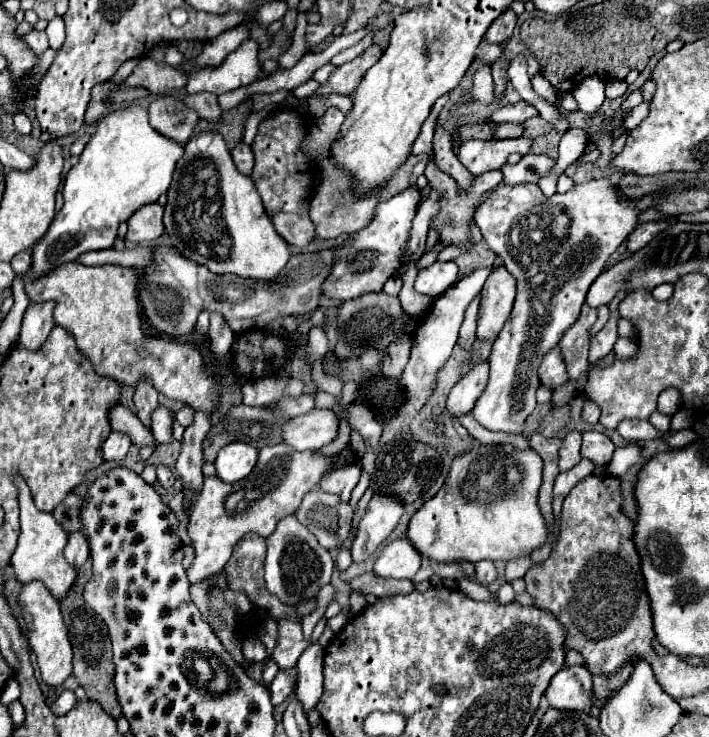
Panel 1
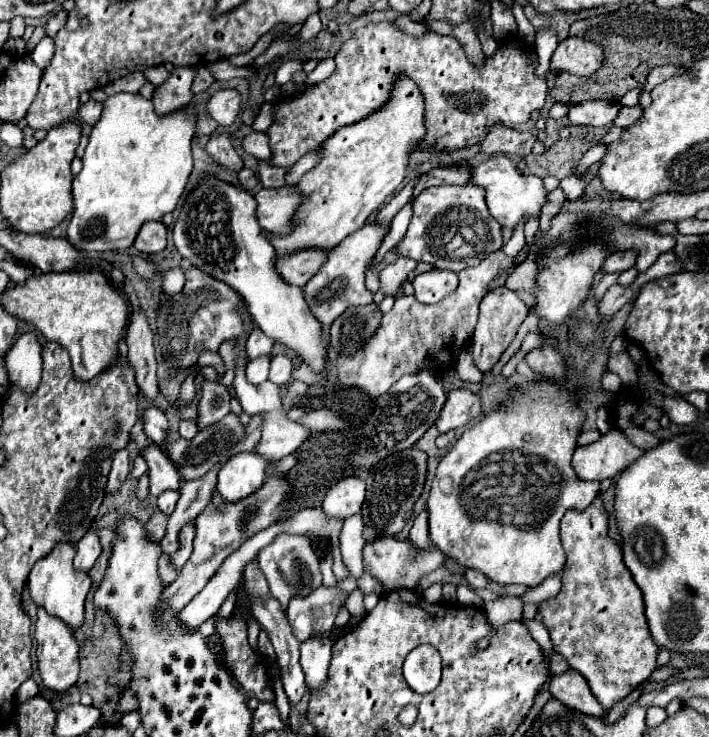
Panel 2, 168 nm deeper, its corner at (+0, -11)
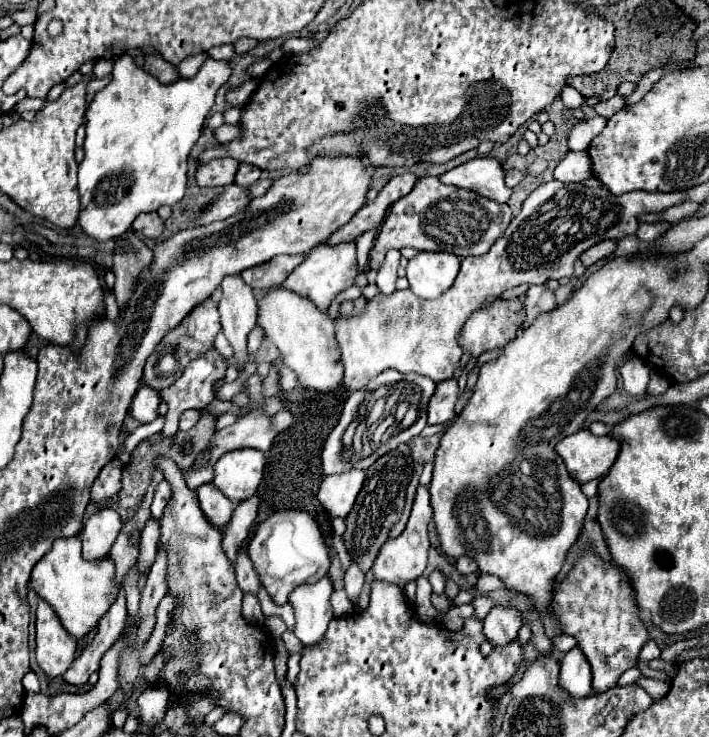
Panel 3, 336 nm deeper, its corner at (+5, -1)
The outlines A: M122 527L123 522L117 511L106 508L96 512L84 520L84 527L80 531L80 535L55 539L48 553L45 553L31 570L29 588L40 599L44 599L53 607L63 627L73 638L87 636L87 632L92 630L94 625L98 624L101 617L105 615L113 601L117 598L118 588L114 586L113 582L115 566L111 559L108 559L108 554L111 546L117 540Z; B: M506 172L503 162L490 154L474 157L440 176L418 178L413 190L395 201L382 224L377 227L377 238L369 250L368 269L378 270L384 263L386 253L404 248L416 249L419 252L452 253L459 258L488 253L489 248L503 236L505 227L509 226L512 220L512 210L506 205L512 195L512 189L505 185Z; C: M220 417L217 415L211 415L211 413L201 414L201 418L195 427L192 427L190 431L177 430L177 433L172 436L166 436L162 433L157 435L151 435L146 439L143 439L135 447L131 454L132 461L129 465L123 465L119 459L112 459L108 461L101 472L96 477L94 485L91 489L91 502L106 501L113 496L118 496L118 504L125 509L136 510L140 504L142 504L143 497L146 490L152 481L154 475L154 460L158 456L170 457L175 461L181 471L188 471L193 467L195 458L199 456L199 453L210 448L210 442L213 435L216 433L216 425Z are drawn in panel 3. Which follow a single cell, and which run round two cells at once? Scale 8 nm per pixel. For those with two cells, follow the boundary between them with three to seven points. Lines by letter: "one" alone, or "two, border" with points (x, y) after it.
A: two, border (78, 536), (83, 557), (94, 559), (107, 556)
B: two, border (439, 176), (447, 184), (469, 188), (483, 196), (505, 204)
C: two, border (124, 465), (122, 467), (121, 486), (118, 490), (118, 495)

